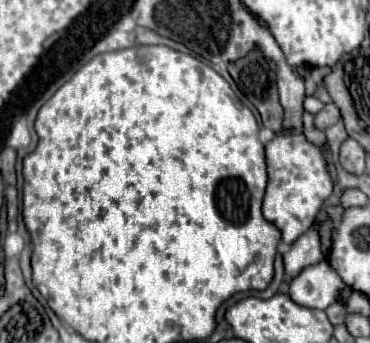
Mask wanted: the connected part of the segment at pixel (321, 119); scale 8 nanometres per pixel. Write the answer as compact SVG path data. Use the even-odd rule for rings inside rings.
M328 103L316 117L314 117L314 123L318 129L326 129L330 125L334 125L342 115L338 113L338 107L334 103Z

